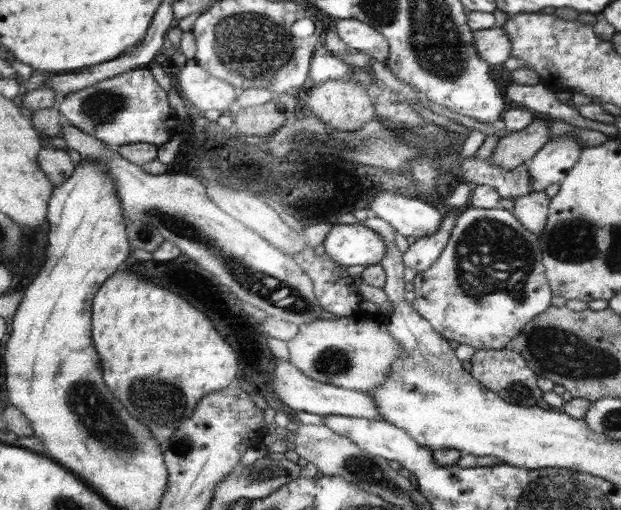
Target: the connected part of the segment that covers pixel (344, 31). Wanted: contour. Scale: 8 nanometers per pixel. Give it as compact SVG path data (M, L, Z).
M341 19L333 24L333 29L338 38L350 48L359 50L378 61L385 61L388 58L388 41L373 26L354 19Z

